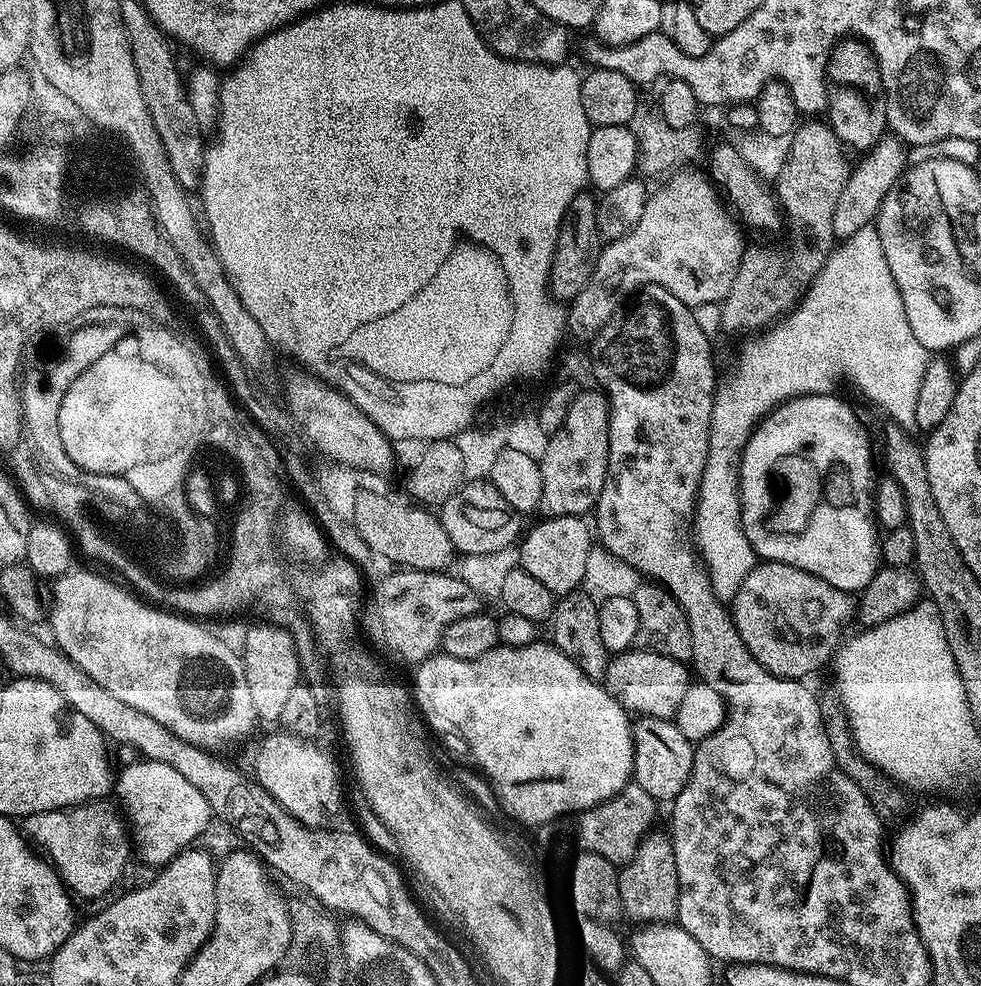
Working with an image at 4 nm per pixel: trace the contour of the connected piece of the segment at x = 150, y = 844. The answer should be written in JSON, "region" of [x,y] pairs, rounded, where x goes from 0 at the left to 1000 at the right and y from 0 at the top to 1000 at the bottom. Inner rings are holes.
{"region":[[[146,769],[140,772],[140,775],[128,776],[123,783],[121,780],[116,791],[116,807],[122,810],[121,818],[137,849],[138,863],[139,860],[143,863],[149,875],[166,878],[182,864],[195,861],[218,829],[210,809],[206,809],[206,805],[202,805],[202,801],[198,801],[181,781],[169,777],[169,773]]]}

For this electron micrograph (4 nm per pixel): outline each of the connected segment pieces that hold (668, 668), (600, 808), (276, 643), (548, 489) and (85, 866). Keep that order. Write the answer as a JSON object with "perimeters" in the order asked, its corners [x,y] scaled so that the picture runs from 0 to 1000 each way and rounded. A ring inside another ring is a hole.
{"perimeters":[[[[655,659],[630,661],[621,668],[614,693],[637,722],[649,727],[666,726],[672,730],[685,730],[702,700],[703,688],[697,677],[700,677],[698,670],[675,663]]],[[[647,793],[641,794],[635,803],[624,810],[608,816],[607,819],[598,819],[586,829],[588,861],[591,864],[614,866],[614,870],[629,878],[639,876],[642,865],[649,859],[650,850],[655,849],[659,842],[666,839],[664,836],[669,828],[669,819],[671,812],[663,804],[654,801]]],[[[265,631],[262,632],[262,637],[257,637],[253,642],[249,645],[249,661],[247,657],[247,668],[249,671],[249,683],[251,684],[251,696],[255,696],[255,712],[259,712],[259,720],[261,721],[261,729],[262,731],[268,732],[269,730],[273,734],[280,735],[282,731],[284,731],[285,725],[287,724],[287,719],[292,717],[292,711],[296,709],[296,700],[300,700],[302,695],[307,693],[308,685],[306,677],[306,669],[303,665],[302,654],[300,652],[299,646],[295,644],[291,638],[282,635],[278,635],[273,631]]],[[[604,396],[604,398],[588,397],[581,410],[577,426],[567,439],[559,443],[557,458],[549,468],[552,477],[552,505],[550,506],[549,518],[555,519],[556,524],[594,524],[607,516],[610,505],[616,496],[616,486],[620,480],[620,404],[615,398],[611,396]]],[[[91,813],[80,815],[76,819],[60,819],[54,824],[40,824],[37,828],[28,829],[22,840],[38,857],[42,856],[44,867],[48,869],[54,880],[61,885],[61,891],[70,906],[78,910],[87,909],[94,913],[97,909],[106,909],[122,892],[126,879],[130,876],[130,860],[133,864],[133,844],[117,818],[106,815],[110,813]]]]}

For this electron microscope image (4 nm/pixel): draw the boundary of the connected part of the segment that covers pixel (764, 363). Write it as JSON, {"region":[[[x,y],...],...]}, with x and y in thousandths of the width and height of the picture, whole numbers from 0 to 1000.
{"region":[[[892,230],[877,232],[857,247],[849,251],[814,307],[798,323],[792,324],[786,331],[768,340],[768,345],[755,351],[750,374],[739,385],[737,382],[731,392],[730,404],[726,407],[722,463],[707,516],[707,552],[718,575],[722,577],[726,597],[739,611],[749,605],[758,587],[773,571],[772,560],[755,530],[754,484],[754,466],[771,431],[794,410],[800,410],[811,402],[843,402],[851,399],[859,385],[870,389],[879,401],[886,402],[886,407],[893,411],[901,406],[901,389],[913,389],[915,366],[919,362],[930,363],[934,360],[935,348],[925,328],[924,314],[919,310],[915,290],[907,278],[907,270],[903,270],[899,245]]]}

